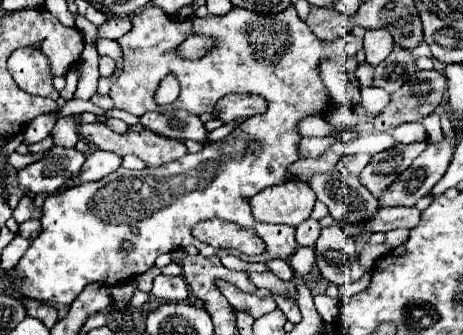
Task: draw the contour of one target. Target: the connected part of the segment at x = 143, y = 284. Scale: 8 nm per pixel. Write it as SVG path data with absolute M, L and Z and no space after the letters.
M152 267L150 271L146 271L144 275L138 275L136 277L136 287L140 289L140 291L150 291L150 285L152 285L152 281L154 281L154 277L160 273L160 269L158 267Z

